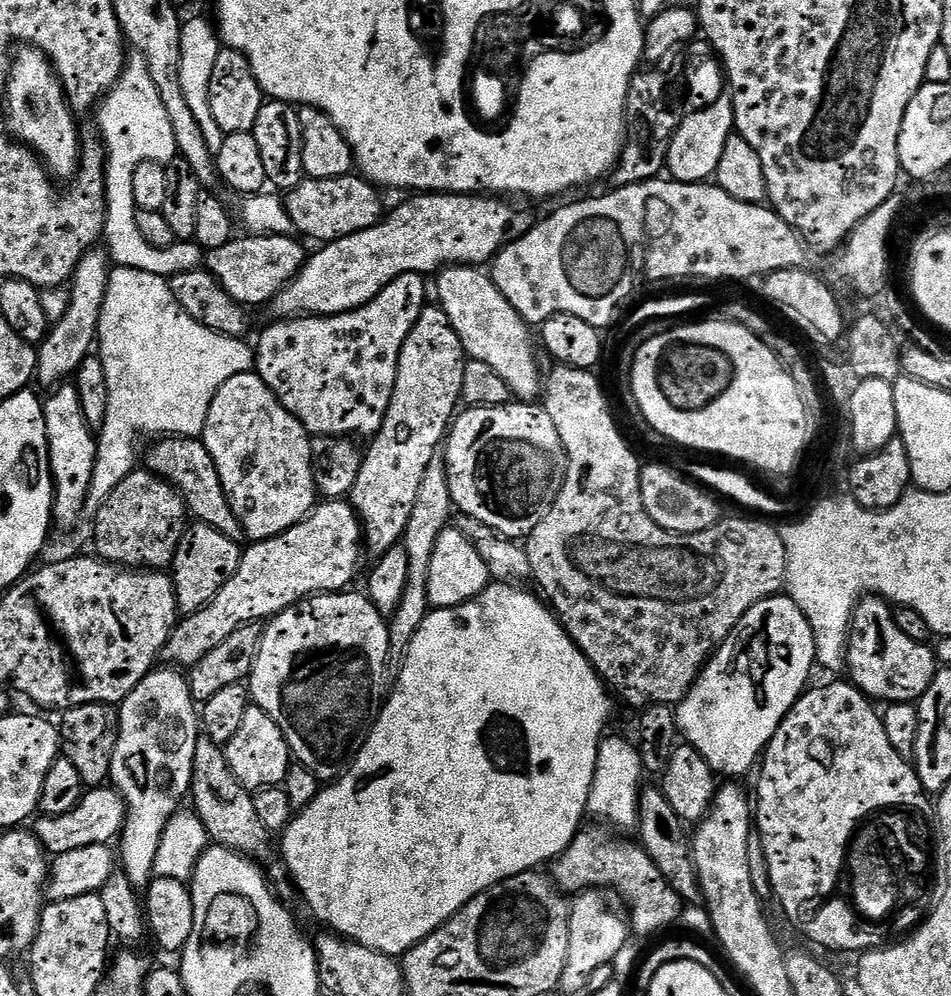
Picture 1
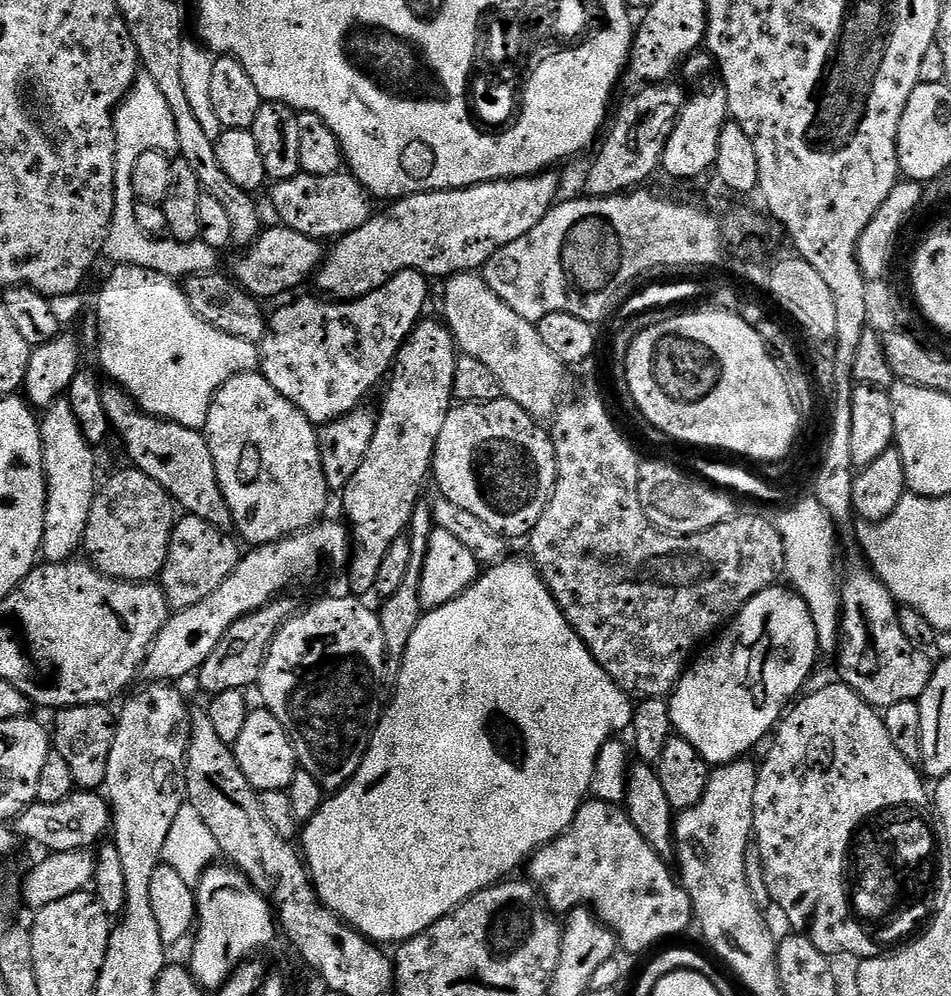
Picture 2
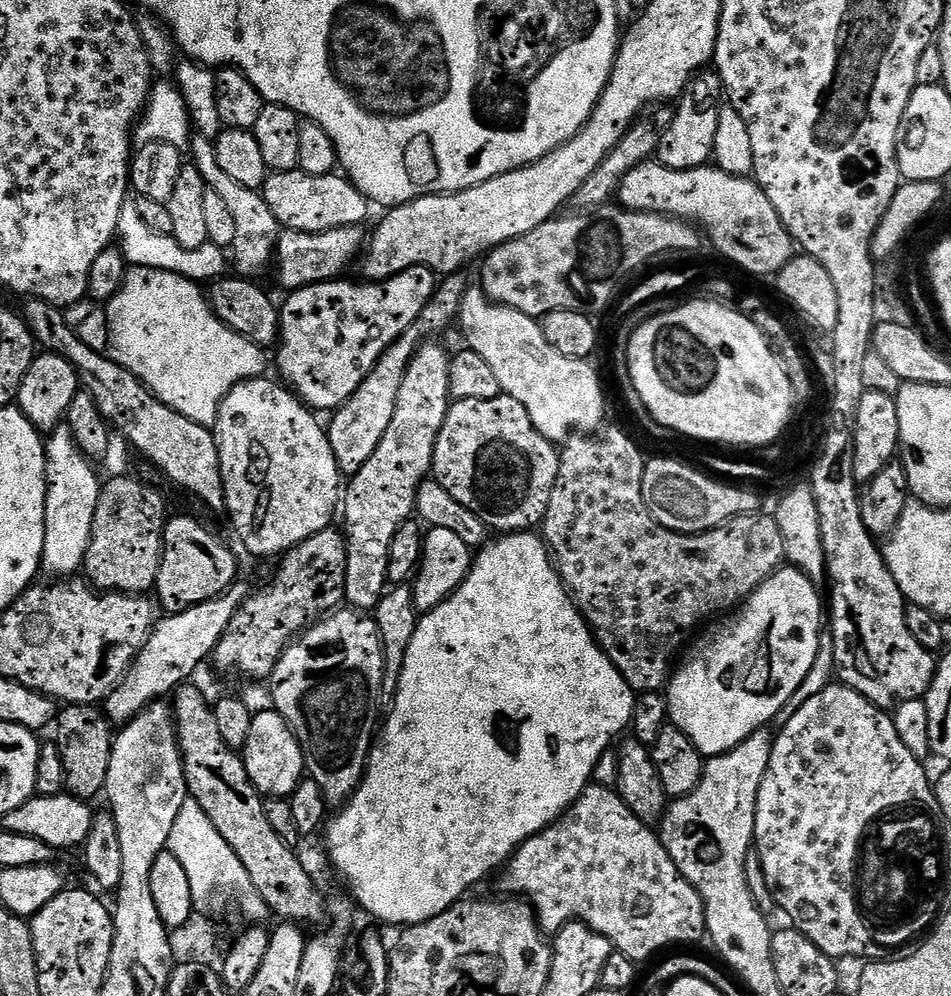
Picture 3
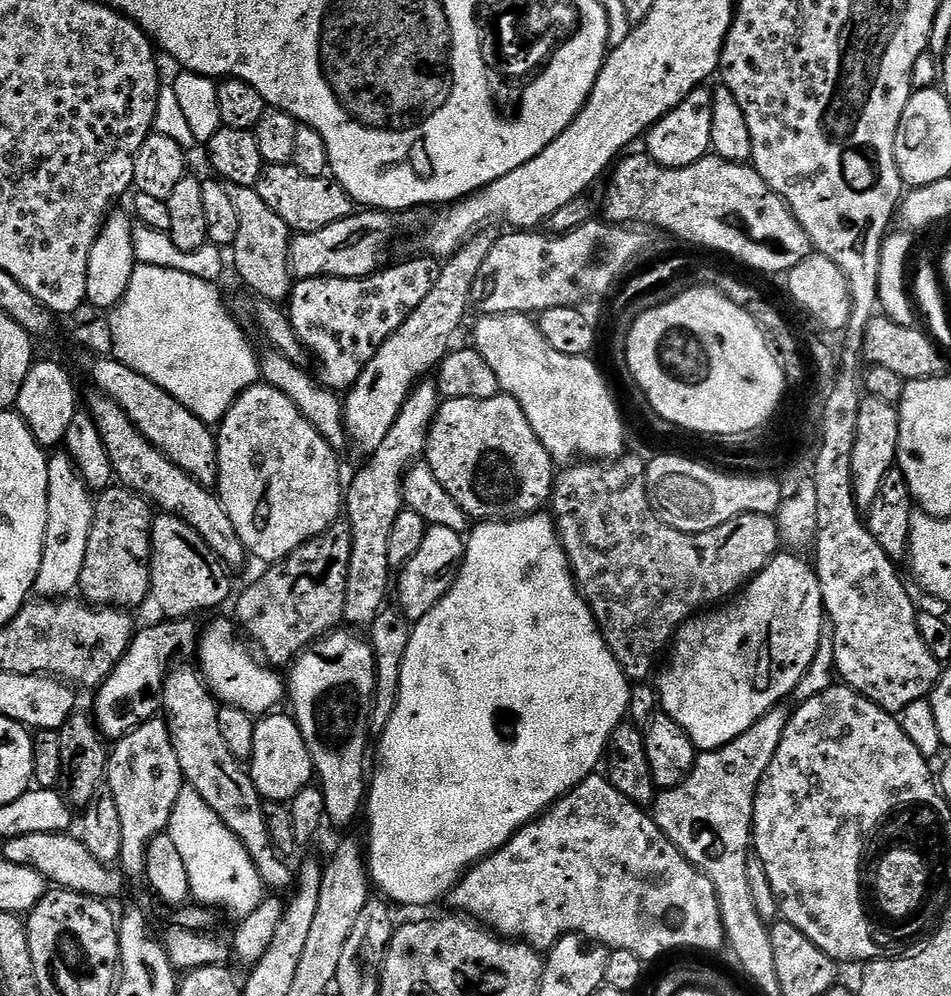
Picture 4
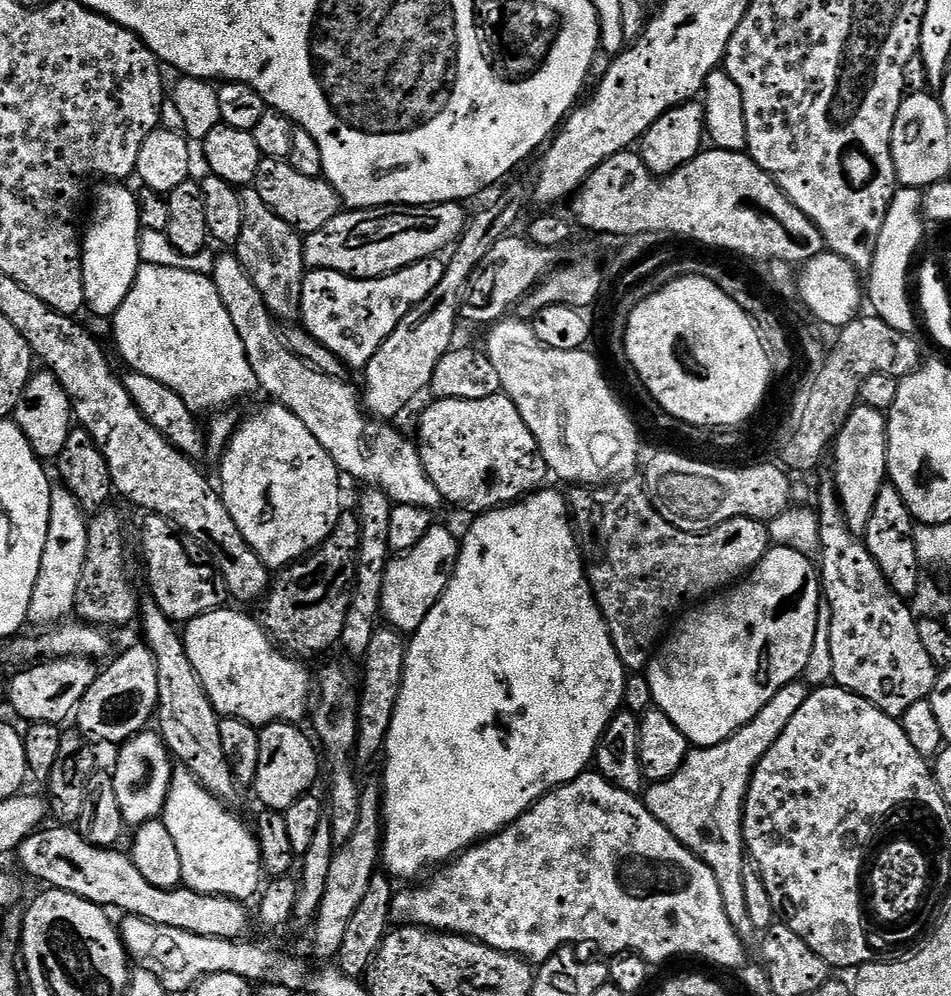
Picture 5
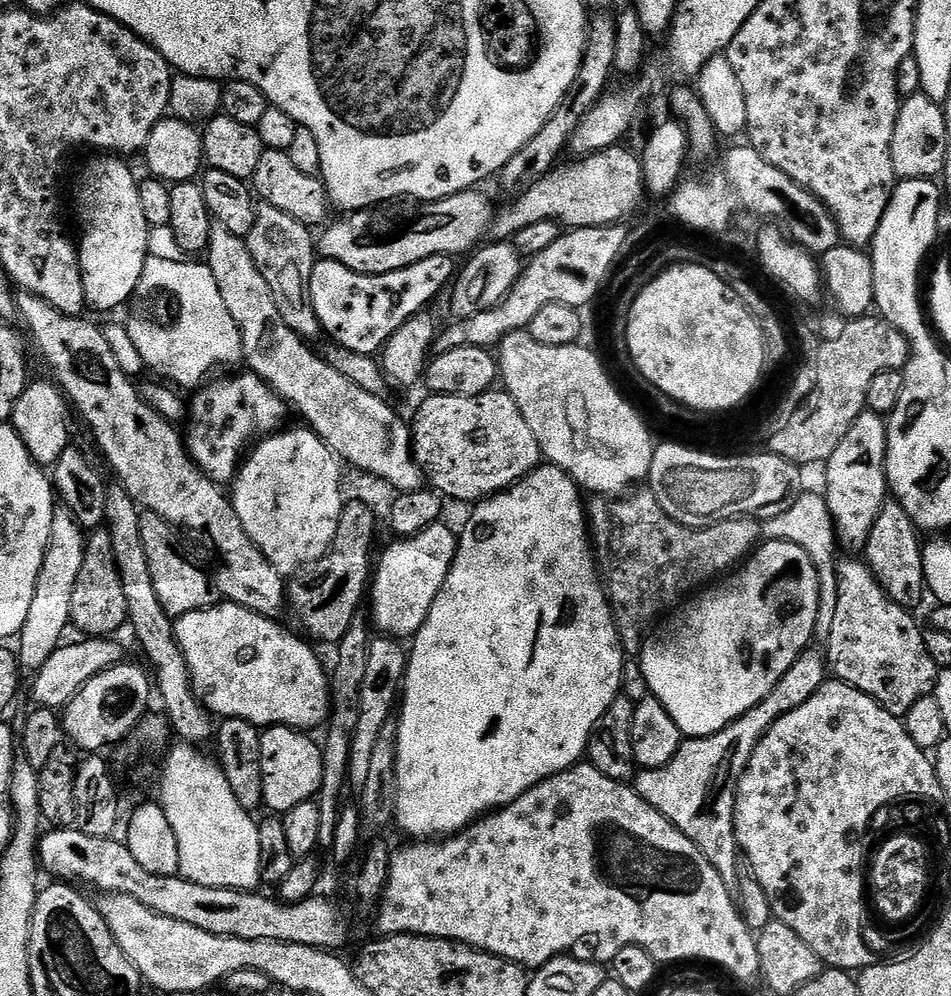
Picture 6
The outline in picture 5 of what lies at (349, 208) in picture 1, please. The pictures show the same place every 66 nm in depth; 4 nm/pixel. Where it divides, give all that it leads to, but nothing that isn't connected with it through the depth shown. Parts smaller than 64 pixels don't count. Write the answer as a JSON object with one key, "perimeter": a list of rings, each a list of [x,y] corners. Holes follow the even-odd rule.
{"perimeter":[[[263,157],[254,186],[258,190],[258,198],[262,198],[262,202],[266,202],[266,206],[270,206],[270,210],[274,210],[282,222],[301,234],[322,230],[330,218],[342,211],[340,195],[329,180],[318,176],[306,178],[306,174],[298,174],[298,170],[294,170],[294,166],[290,166],[287,160]]]}

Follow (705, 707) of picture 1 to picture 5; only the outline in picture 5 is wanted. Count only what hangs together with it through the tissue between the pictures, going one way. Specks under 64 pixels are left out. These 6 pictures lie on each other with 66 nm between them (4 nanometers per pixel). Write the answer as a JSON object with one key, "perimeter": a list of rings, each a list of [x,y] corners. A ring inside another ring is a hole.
{"perimeter":[[[773,547],[762,558],[762,562],[758,562],[756,567],[747,573],[739,583],[705,599],[699,606],[685,611],[675,621],[674,627],[667,633],[666,639],[659,645],[658,651],[648,661],[646,675],[650,682],[653,705],[661,708],[666,714],[666,718],[670,718],[670,722],[674,722],[674,726],[678,726],[678,730],[682,730],[689,745],[697,748],[718,746],[724,740],[730,739],[742,726],[749,724],[762,710],[762,706],[766,706],[770,702],[770,698],[774,698],[778,694],[778,690],[782,690],[782,686],[791,684],[792,681],[799,680],[805,675],[804,667],[812,660],[812,651],[816,648],[816,631],[819,628],[821,631],[822,585],[817,565],[809,557],[802,555],[801,552],[796,552],[793,548]]]}

